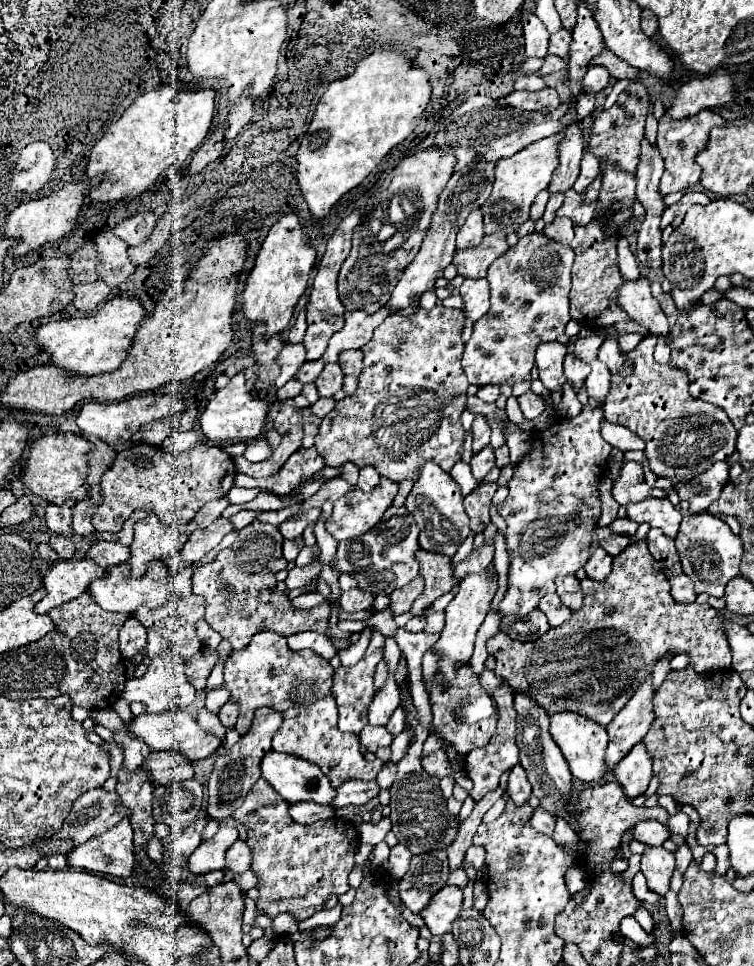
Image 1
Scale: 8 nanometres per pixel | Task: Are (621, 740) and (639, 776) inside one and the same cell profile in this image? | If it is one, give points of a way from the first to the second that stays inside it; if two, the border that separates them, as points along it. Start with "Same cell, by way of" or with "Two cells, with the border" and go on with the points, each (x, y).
Two cells, with the border (612, 770), (625, 755), (630, 754), (631, 749), (637, 743), (642, 742)

